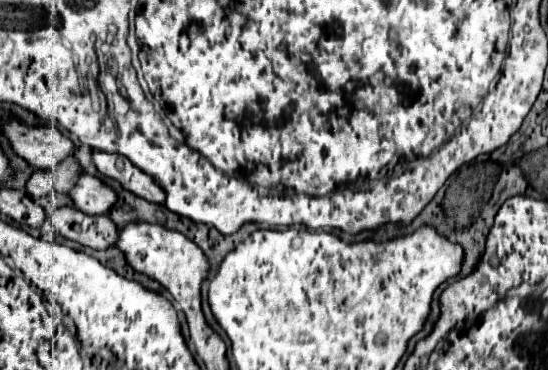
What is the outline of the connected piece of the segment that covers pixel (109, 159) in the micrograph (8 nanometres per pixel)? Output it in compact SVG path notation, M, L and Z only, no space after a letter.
M95 152L93 162L99 168L99 172L119 180L123 188L127 188L129 192L149 202L157 202L157 204L165 202L165 190L159 190L157 182L153 182L153 178L149 178L149 174L145 174L143 170L137 170L137 166L133 166L125 156Z

